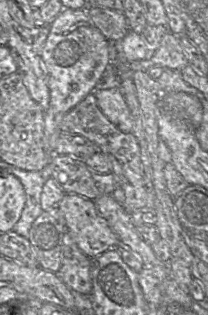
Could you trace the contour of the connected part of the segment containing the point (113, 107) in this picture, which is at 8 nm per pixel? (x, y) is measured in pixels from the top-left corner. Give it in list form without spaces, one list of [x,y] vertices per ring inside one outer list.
[[[106,88],[93,93],[97,105],[115,126],[122,132],[132,132],[134,121],[120,88]]]

